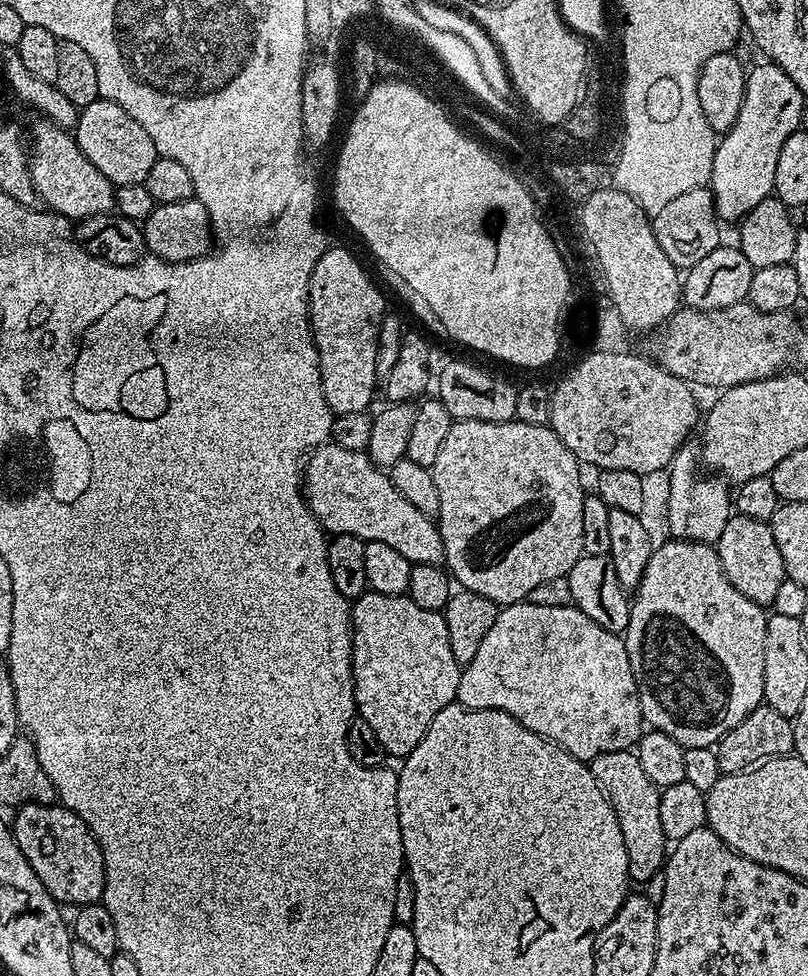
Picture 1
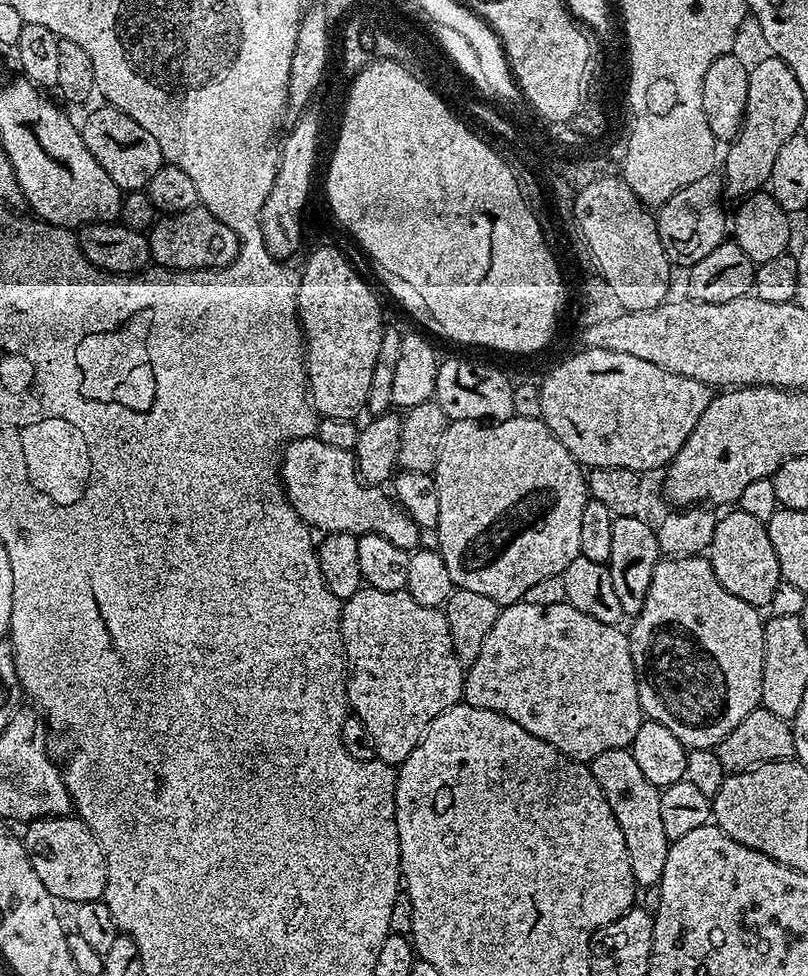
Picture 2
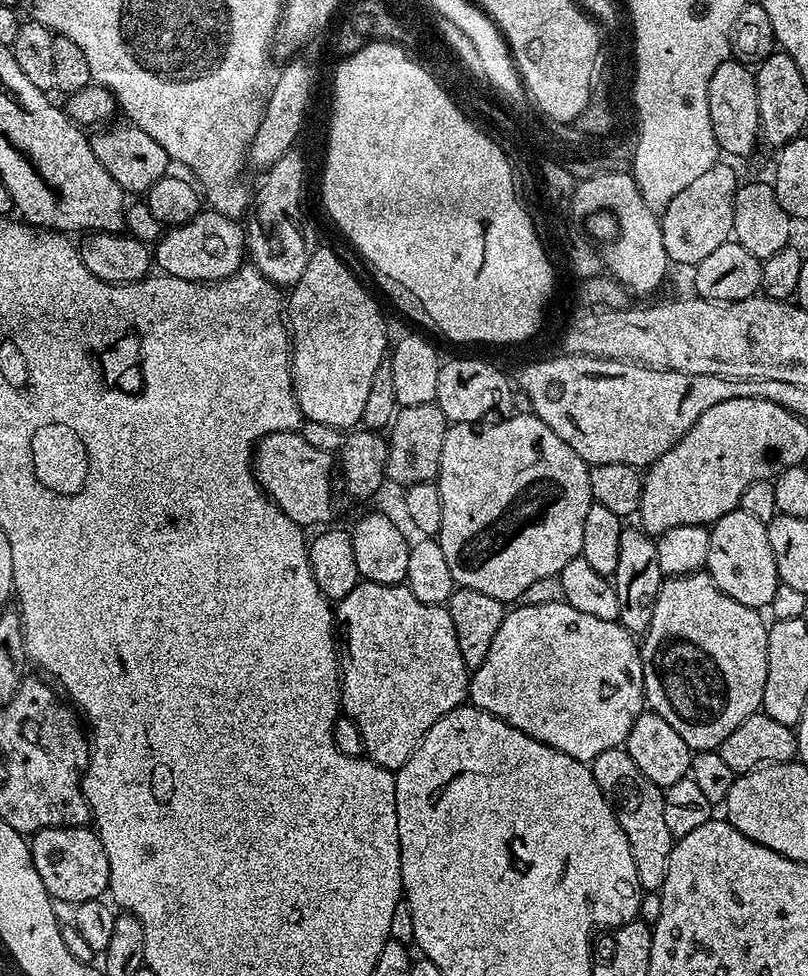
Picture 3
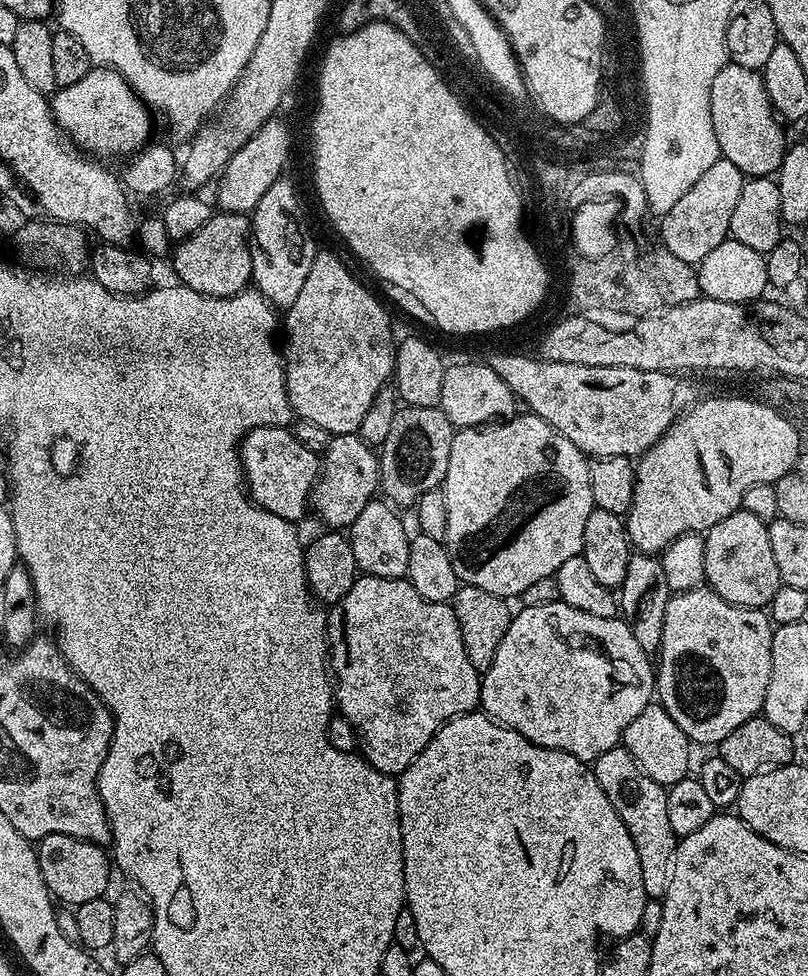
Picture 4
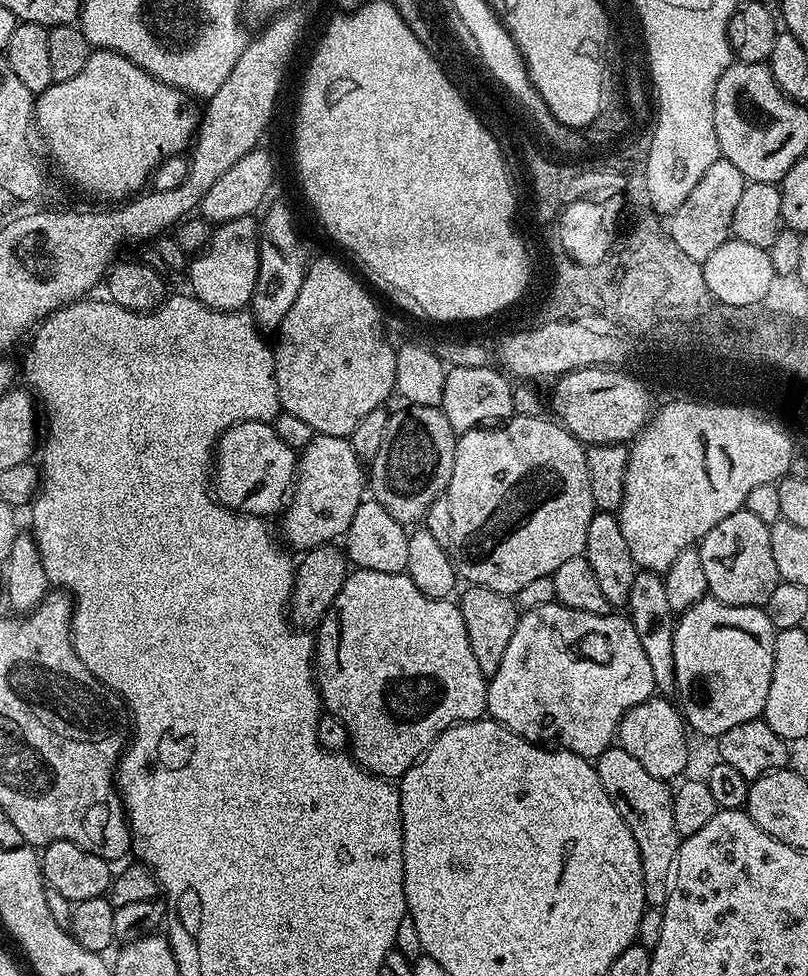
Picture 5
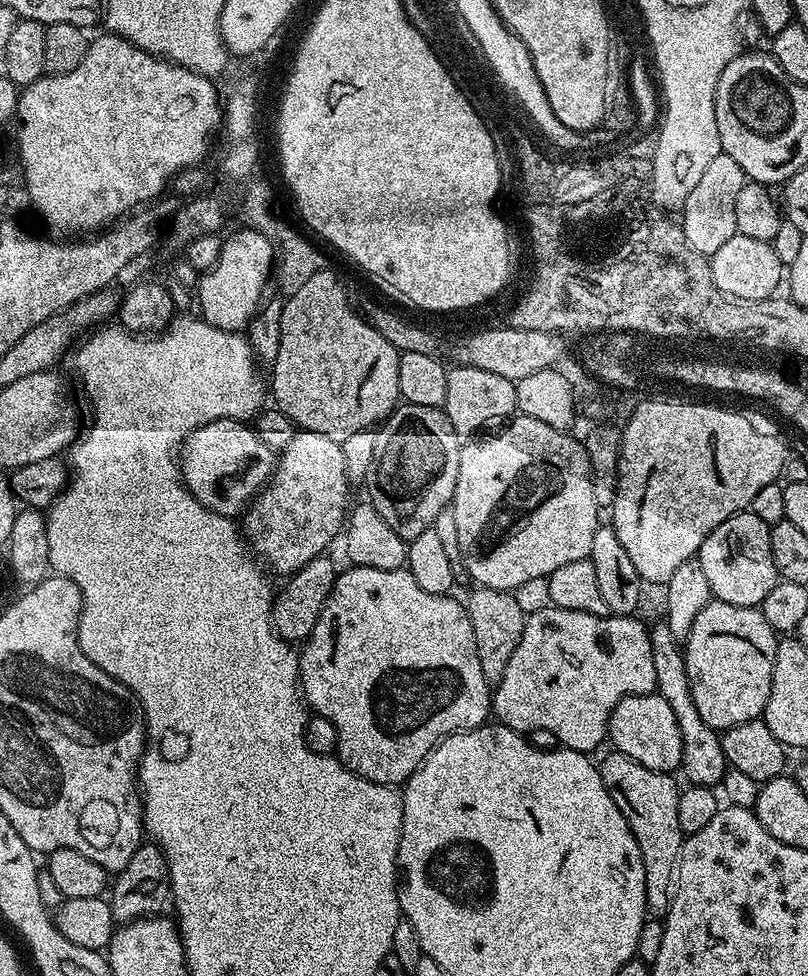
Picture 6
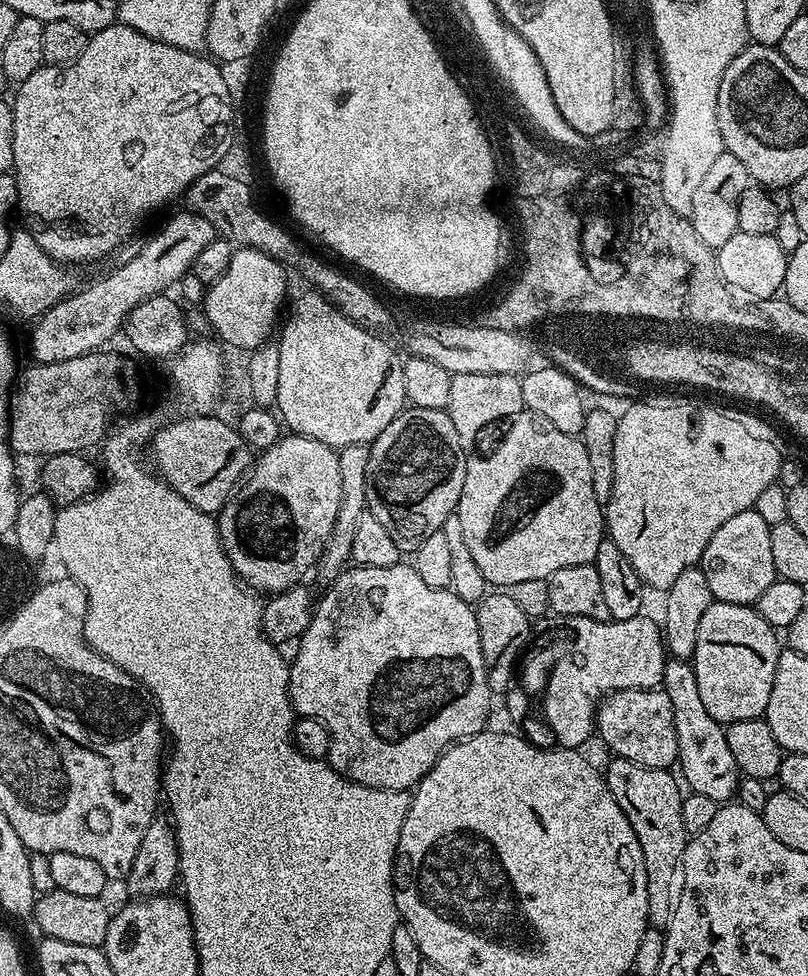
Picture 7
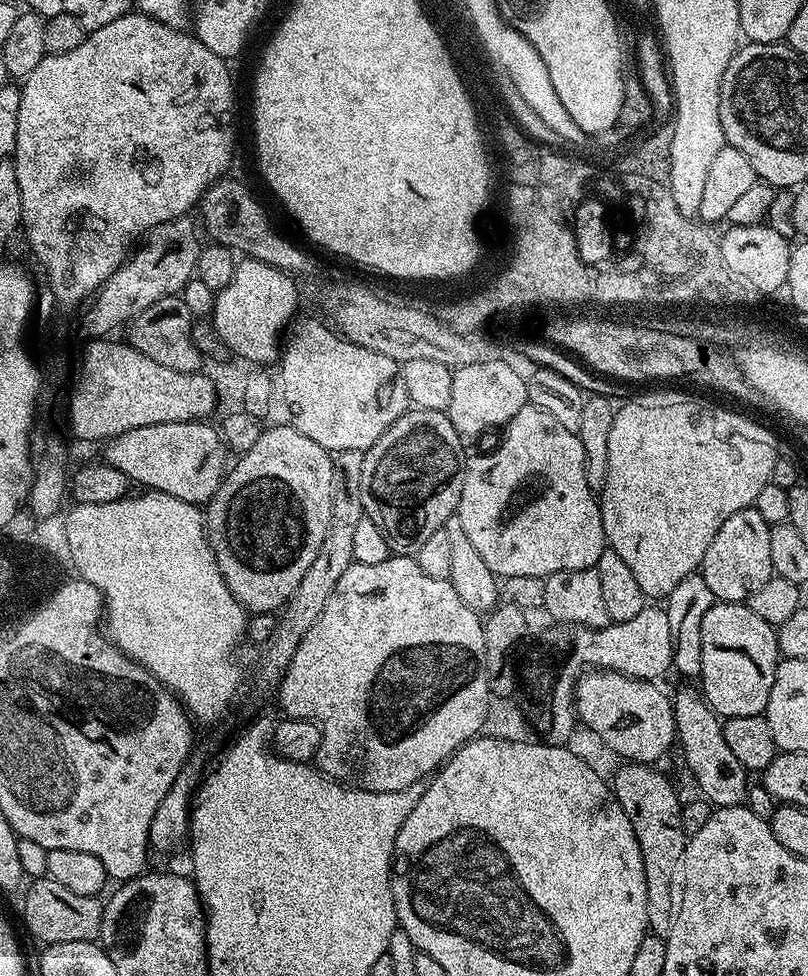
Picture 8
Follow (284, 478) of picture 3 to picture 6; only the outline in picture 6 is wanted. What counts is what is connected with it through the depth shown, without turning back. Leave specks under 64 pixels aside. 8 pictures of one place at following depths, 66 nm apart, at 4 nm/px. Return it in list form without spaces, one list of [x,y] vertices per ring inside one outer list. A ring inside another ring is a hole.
[[[215,420],[206,426],[196,428],[180,445],[180,475],[182,483],[189,492],[193,492],[196,501],[202,502],[211,512],[216,512],[221,518],[239,517],[248,505],[256,499],[264,485],[272,479],[276,471],[277,453],[272,451],[262,438],[258,438],[255,427],[238,420]]]

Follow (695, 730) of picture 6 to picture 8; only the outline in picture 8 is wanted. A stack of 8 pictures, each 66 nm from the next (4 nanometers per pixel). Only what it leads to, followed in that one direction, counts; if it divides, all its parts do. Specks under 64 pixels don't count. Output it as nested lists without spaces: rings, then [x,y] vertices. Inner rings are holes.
[[[693,688],[682,689],[672,700],[678,752],[680,748],[684,764],[700,791],[697,793],[703,799],[716,808],[739,808],[748,799],[750,774],[744,769],[742,762],[738,762],[738,758],[730,754],[721,717],[713,712],[703,695]]]

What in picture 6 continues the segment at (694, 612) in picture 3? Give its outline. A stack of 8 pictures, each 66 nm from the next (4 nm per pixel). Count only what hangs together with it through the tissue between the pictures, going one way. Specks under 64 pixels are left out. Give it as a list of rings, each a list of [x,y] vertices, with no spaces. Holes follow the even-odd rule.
[[[713,598],[694,618],[682,647],[690,694],[706,726],[723,730],[763,717],[766,698],[770,698],[777,639],[778,633],[762,618],[759,607],[730,606]]]

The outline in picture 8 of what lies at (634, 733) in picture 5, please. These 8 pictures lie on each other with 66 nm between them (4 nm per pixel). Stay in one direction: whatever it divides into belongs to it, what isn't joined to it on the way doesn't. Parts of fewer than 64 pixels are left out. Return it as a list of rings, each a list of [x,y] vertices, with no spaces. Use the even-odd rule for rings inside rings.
[[[585,671],[577,679],[574,689],[579,723],[600,736],[610,751],[621,756],[621,761],[655,765],[655,760],[662,759],[671,748],[673,751],[677,743],[672,700],[660,686],[650,680],[630,678],[621,672]]]

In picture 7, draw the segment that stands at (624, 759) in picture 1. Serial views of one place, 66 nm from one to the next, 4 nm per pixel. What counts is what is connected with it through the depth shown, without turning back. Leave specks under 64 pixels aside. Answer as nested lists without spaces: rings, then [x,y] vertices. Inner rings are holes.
[[[619,758],[609,759],[608,772],[603,773],[614,802],[622,806],[622,814],[634,826],[634,838],[642,846],[646,862],[646,890],[648,891],[648,923],[653,928],[667,929],[678,898],[682,898],[682,858],[690,839],[686,826],[682,826],[682,784],[667,768],[651,768],[638,762]]]

